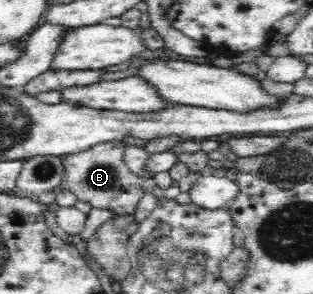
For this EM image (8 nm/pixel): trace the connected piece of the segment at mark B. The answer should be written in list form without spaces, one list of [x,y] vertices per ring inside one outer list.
[[[105,142],[76,154],[60,156],[68,190],[79,201],[87,201],[95,209],[111,209],[117,216],[133,214],[139,199],[143,197],[143,180],[127,167],[123,159],[123,147],[123,143]]]

